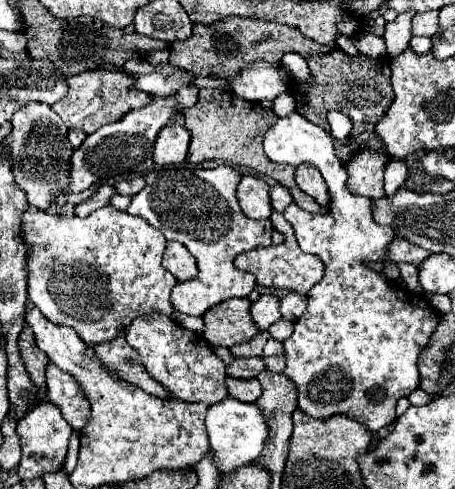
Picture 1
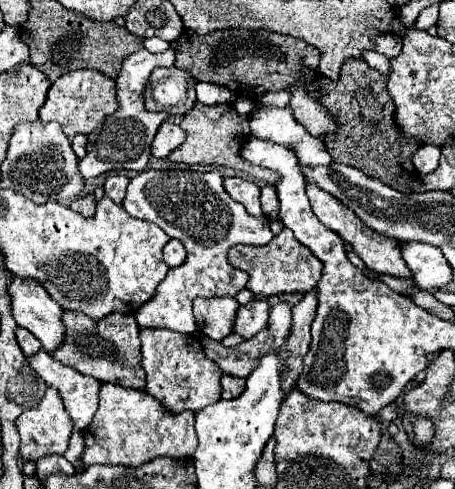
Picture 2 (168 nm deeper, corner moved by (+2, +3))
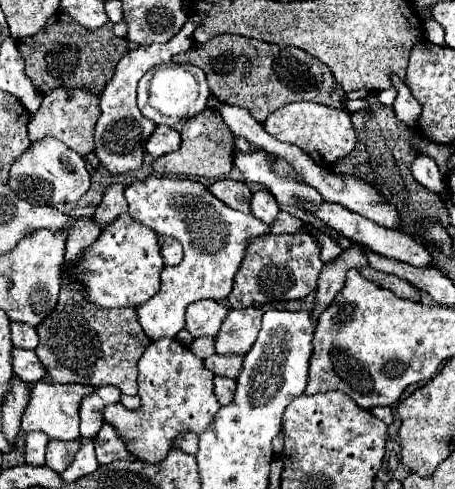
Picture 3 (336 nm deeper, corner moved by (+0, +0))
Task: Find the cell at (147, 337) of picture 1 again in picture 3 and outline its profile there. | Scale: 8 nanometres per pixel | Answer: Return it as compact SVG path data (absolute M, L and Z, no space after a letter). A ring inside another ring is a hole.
M175 338L153 340L139 360L139 398L141 406L129 410L121 403L103 408L103 420L109 422L123 438L127 450L137 460L159 464L167 458L177 436L195 432L201 434L213 422L219 402L213 394L213 372L209 372L201 358Z

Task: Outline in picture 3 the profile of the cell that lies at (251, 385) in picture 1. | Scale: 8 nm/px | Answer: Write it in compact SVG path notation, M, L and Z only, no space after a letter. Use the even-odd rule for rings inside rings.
M215 376L214 393L221 406L227 406L227 404L233 400L233 392L235 392L235 380Z

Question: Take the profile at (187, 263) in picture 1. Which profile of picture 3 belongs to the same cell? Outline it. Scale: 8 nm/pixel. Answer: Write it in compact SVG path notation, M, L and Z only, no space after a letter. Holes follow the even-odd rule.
M161 238L161 256L167 266L177 266L183 260L183 248L175 238Z

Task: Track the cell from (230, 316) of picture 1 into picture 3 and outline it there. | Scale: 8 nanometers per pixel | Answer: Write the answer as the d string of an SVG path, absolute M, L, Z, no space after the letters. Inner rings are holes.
M201 300L193 302L185 314L185 330L193 336L215 336L227 316L229 308L215 300Z

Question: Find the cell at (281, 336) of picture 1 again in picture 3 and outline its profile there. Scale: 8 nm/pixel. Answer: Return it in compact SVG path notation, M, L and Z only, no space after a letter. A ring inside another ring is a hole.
M213 354L203 360L203 366L207 370L211 370L215 376L225 376L225 378L239 376L241 364L243 364L243 356L237 356L237 354L227 354L227 356Z

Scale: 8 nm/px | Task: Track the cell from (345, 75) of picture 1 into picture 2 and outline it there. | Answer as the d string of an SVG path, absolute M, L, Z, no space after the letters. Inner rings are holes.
M347 59L337 81L331 81L331 77L323 75L317 79L317 91L321 95L317 101L325 105L337 123L337 131L325 139L333 161L361 169L369 177L375 177L385 185L407 193L407 183L417 177L411 155L417 151L419 143L399 141L399 133L393 121L395 103L387 93L387 75L371 69L363 59Z

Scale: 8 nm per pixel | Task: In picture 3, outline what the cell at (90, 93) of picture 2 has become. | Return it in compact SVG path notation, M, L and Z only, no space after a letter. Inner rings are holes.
M69 88L51 90L49 94L43 96L39 110L29 116L29 124L27 124L29 140L37 142L37 140L43 140L47 136L53 136L81 156L93 152L95 124L97 124L97 118L101 114L101 110L97 108L97 100L99 100L99 96L95 96L87 90L69 90Z

